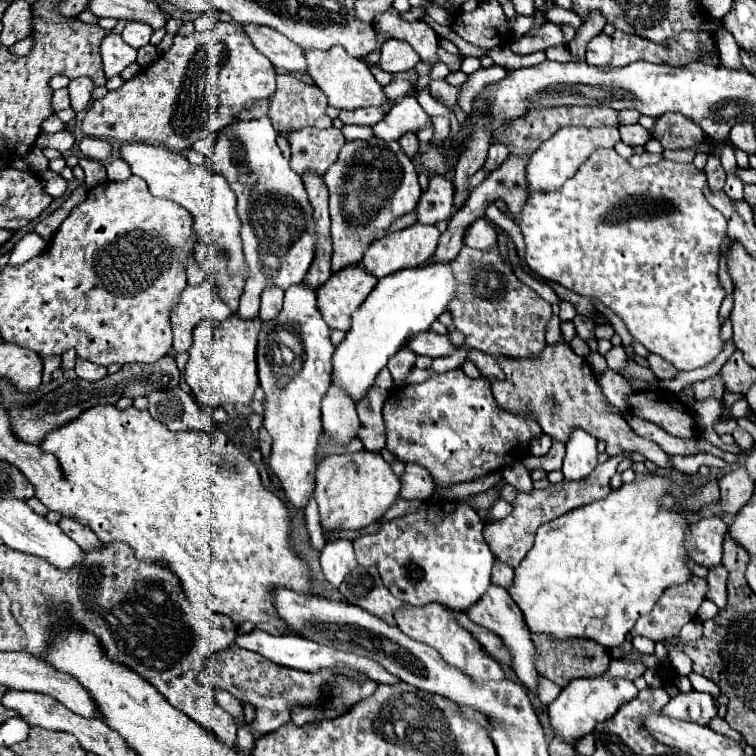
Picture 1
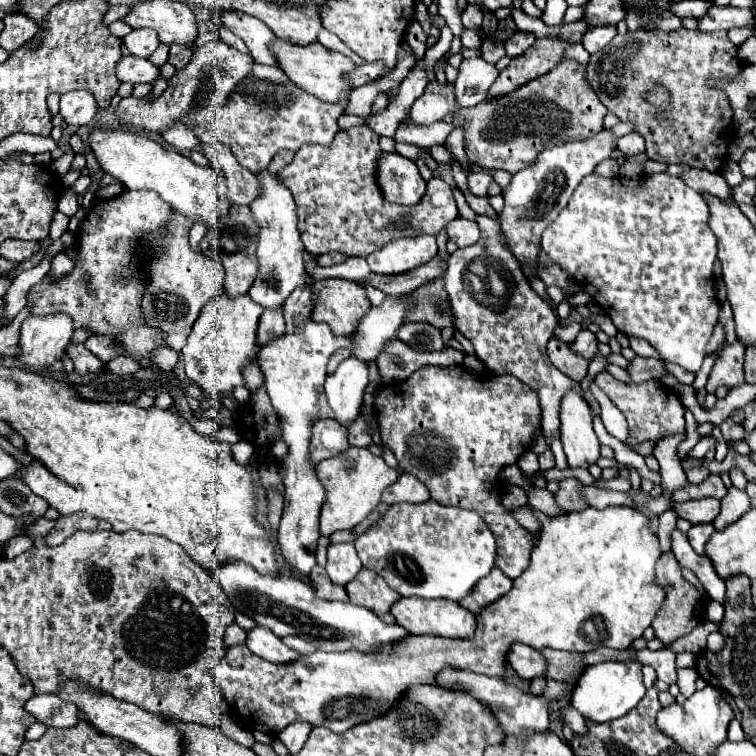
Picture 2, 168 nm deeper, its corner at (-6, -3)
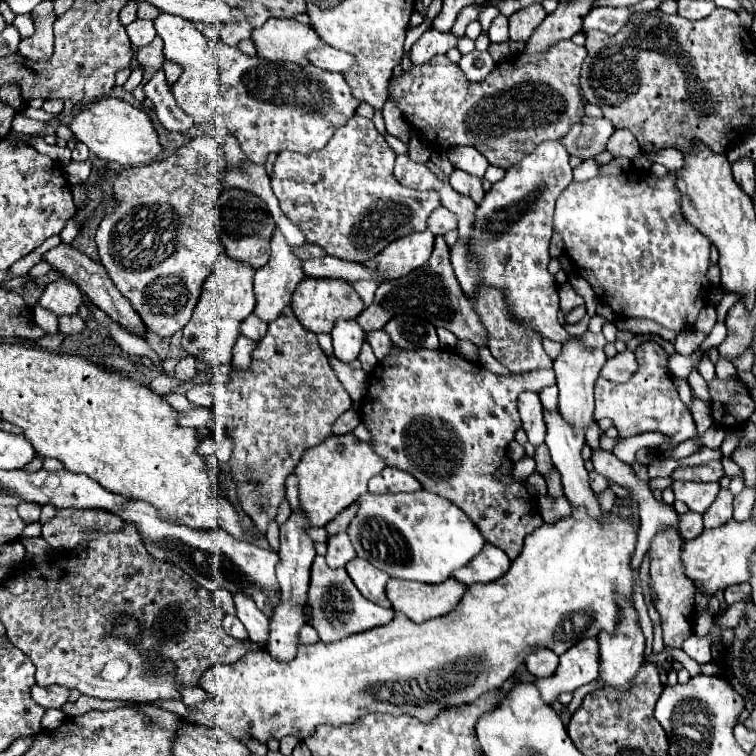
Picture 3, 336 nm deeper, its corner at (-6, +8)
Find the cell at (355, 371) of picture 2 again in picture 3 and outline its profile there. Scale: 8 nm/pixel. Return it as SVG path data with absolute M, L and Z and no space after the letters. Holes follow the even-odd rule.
M338 320L338 324L332 330L334 340L334 356L338 356L342 362L354 362L360 354L360 346L364 342L366 334L358 328L356 320Z

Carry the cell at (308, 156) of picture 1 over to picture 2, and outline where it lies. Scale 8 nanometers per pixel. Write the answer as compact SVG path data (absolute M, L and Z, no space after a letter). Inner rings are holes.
M350 127L346 131L340 131L332 145L302 145L292 163L286 165L278 179L282 185L286 185L294 197L296 211L298 211L298 231L300 239L312 255L322 253L342 253L346 257L368 257L374 251L382 249L390 241L396 241L400 237L414 237L414 235L438 235L454 217L458 217L458 209L452 197L452 189L448 183L444 183L440 177L432 177L428 181L426 195L420 199L420 203L412 207L386 203L382 199L382 189L378 187L378 181L374 175L378 173L378 159L382 155L382 149L378 145L378 135L370 131L370 127Z

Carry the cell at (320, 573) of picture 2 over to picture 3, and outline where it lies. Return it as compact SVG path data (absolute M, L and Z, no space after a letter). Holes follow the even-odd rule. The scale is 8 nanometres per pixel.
M324 556L314 558L312 576L310 576L310 590L308 590L308 604L310 604L310 608L314 608L314 624L312 626L316 628L320 640L324 640L324 642L336 642L336 640L342 640L350 634L370 630L374 626L390 624L390 620L394 618L394 610L382 608L382 606L366 600L358 592L358 588L354 586L354 582L346 574L346 570L344 568L332 570L326 564Z

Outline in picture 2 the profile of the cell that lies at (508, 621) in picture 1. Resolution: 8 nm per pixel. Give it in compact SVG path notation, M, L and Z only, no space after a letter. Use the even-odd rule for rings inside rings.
M494 567L494 571L490 571L490 575L486 579L480 579L474 585L474 591L470 591L470 595L466 599L462 599L462 607L470 609L472 613L476 613L478 609L486 607L488 603L494 603L498 597L506 595L512 589L512 579L508 575L504 575L498 567Z

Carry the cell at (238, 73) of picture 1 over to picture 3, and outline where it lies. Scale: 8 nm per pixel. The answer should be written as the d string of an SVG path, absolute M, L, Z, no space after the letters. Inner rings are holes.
M242 16L242 24L224 24L224 42L226 44L238 44L242 38L250 38L250 24L246 24L246 18Z

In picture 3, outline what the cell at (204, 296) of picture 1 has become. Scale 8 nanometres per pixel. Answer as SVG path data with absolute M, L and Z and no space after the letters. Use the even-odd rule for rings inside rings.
M198 136L184 144L174 156L168 156L158 164L124 168L116 176L114 196L120 206L112 214L104 216L98 226L94 238L98 244L98 256L102 266L108 270L114 286L122 292L122 296L130 300L144 326L160 338L170 338L174 332L184 328L184 324L192 316L192 310L202 294L202 286L210 276L214 262L220 254L224 254L222 242L206 240L198 228L198 220L206 214L206 210L210 210L210 206L216 206L216 198L224 180L224 168L226 160L222 148L212 138ZM186 166L198 168L198 176L186 176Z

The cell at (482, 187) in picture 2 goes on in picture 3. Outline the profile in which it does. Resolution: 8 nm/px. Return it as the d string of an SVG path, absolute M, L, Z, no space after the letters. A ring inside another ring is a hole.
M454 170L450 176L450 184L456 192L470 196L472 200L476 200L476 204L484 198L484 190L482 190L482 178L472 176L464 170Z

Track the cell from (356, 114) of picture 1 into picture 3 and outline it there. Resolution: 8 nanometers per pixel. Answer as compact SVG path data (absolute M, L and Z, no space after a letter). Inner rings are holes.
M426 30L422 38L412 46L410 50L410 60L414 66L426 64L430 58L438 54L446 54L450 48L456 46L456 36L450 32L436 32L436 30Z

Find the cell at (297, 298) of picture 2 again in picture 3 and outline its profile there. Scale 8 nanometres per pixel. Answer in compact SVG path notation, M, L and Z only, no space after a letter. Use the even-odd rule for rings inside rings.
M288 304L278 320L268 324L268 334L256 344L252 352L252 364L248 370L238 372L232 370L232 374L238 374L244 378L246 384L228 384L226 396L222 404L224 412L224 424L216 422L212 424L212 430L222 432L234 442L234 454L230 458L230 470L238 486L238 500L244 508L244 512L254 520L254 524L260 528L260 532L266 532L266 526L270 520L276 518L276 510L280 506L280 500L284 498L284 480L294 470L298 460L302 458L304 450L310 446L316 446L324 442L328 436L332 436L332 424L340 414L350 410L352 400L340 380L334 376L326 354L316 342L316 334L306 330L300 320L294 316L292 306Z

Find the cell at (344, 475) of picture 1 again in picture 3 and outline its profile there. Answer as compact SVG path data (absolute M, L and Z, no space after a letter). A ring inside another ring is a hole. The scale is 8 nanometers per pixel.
M354 434L330 436L322 444L308 448L294 472L300 480L300 504L310 516L312 526L326 526L336 514L354 504L362 494L368 492L368 480L386 468L368 442L358 440Z

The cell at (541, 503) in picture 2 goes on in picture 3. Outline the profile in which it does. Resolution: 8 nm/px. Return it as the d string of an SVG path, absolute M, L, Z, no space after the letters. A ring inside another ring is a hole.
M542 496L538 500L538 506L544 522L560 520L562 516L570 516L572 512L572 504L570 500L566 500L566 496Z

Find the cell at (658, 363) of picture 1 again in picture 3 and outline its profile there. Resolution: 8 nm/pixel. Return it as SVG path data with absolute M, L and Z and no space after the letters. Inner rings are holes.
M624 350L624 352L616 354L614 358L610 358L604 364L600 374L614 382L626 382L634 372L636 372L636 356L632 350Z

